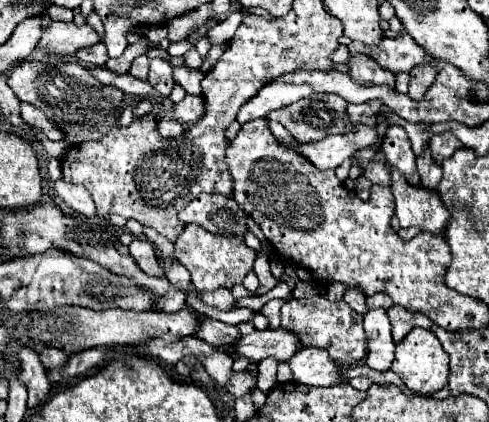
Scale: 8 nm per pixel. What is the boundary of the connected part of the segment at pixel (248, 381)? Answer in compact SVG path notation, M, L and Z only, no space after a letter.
M235 372L235 374L231 374L231 382L229 382L225 388L227 388L235 398L239 398L239 396L247 394L247 390L249 390L251 386L255 386L255 382L253 382L251 376L247 376L245 372Z

